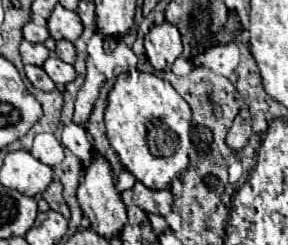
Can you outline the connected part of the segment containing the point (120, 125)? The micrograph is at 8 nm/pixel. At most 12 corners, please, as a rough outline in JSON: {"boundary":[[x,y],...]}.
{"boundary":[[148,72],[120,74],[106,138],[164,190],[190,166],[188,102]]}

